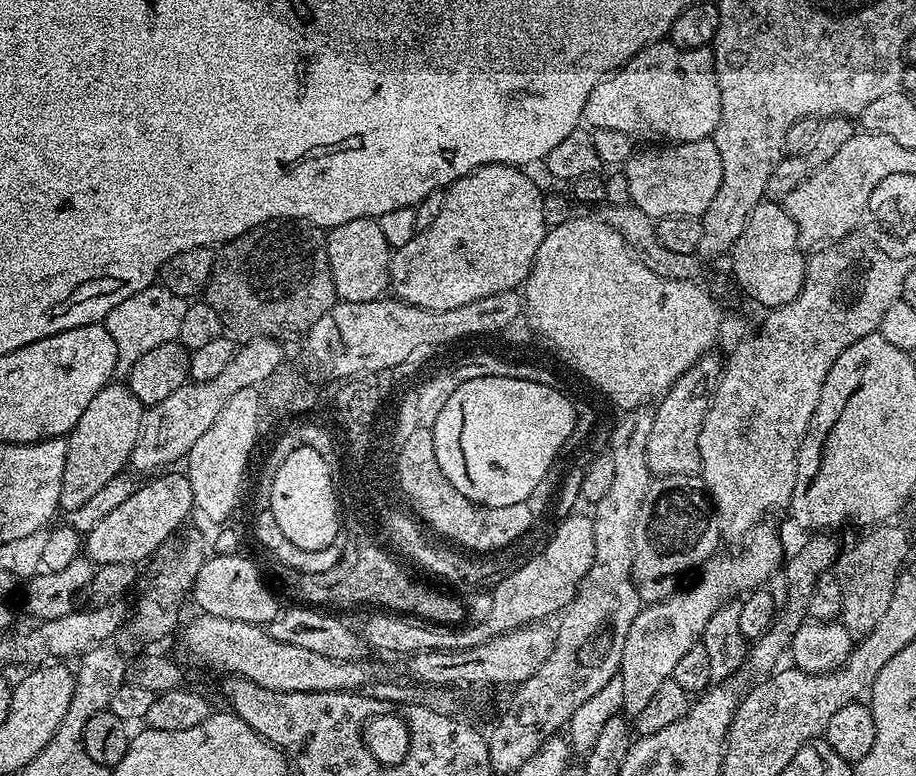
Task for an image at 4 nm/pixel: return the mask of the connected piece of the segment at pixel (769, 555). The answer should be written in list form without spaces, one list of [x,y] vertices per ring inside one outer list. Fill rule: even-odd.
[[[764,527],[752,529],[743,541],[745,544],[740,556],[712,556],[704,561],[698,572],[700,577],[689,588],[674,593],[669,600],[660,600],[657,604],[645,603],[641,607],[640,613],[634,618],[634,626],[630,626],[630,634],[626,634],[626,646],[622,649],[618,673],[623,685],[622,712],[625,717],[634,718],[642,714],[642,709],[650,702],[650,698],[654,698],[658,686],[662,686],[664,680],[672,679],[674,665],[686,655],[690,646],[703,637],[706,622],[710,622],[713,613],[721,605],[754,588],[767,585],[777,575],[786,551],[780,545],[779,534],[772,528]]]

